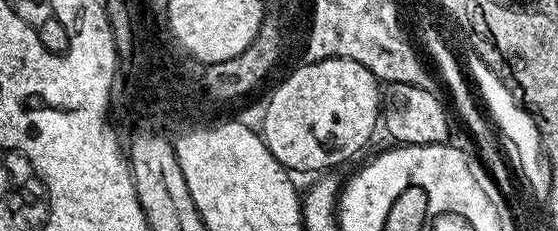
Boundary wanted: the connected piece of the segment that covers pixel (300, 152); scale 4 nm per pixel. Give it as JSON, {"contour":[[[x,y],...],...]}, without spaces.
{"contour":[[[345,57],[304,62],[272,94],[260,135],[271,154],[291,173],[320,174],[354,157],[378,130],[382,108],[379,79]]]}

